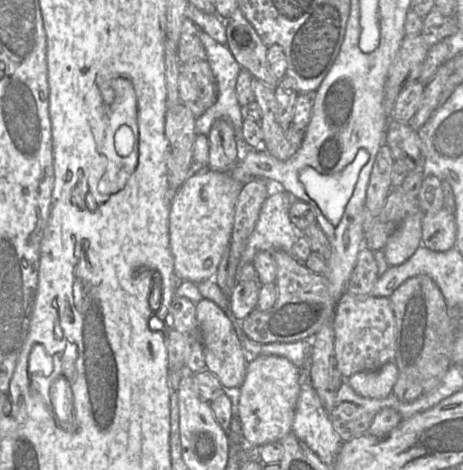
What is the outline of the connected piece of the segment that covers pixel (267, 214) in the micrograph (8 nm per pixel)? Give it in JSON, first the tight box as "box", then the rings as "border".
{"box":[238,182,300,268],"border":[[[269,182],[269,196],[263,203],[254,231],[240,257],[238,268],[252,263],[259,251],[274,252],[281,250],[291,253],[300,234],[289,218],[289,208],[298,200],[286,192],[282,186]]]}

